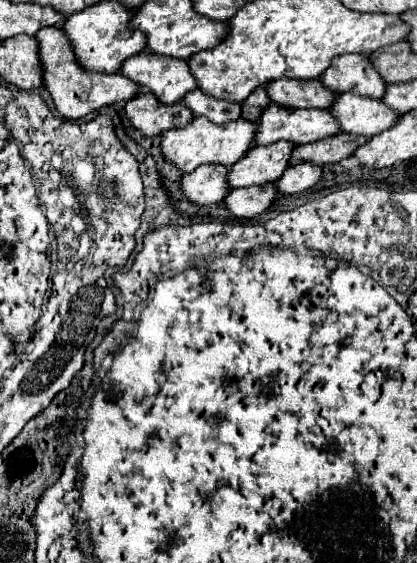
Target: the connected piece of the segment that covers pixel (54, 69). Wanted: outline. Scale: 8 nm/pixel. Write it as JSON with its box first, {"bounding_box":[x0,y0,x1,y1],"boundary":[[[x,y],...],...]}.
{"bounding_box":[34,26,138,120],"boundary":[[[56,26],[40,28],[34,34],[34,38],[38,40],[38,56],[40,56],[42,76],[44,76],[44,88],[52,96],[54,106],[60,116],[64,116],[68,120],[78,120],[94,110],[100,110],[102,106],[126,102],[128,98],[138,94],[138,88],[132,86],[132,80],[128,80],[124,76],[82,70],[74,58],[74,52],[68,44],[68,38],[64,36],[64,32],[60,28],[56,28]]]}

